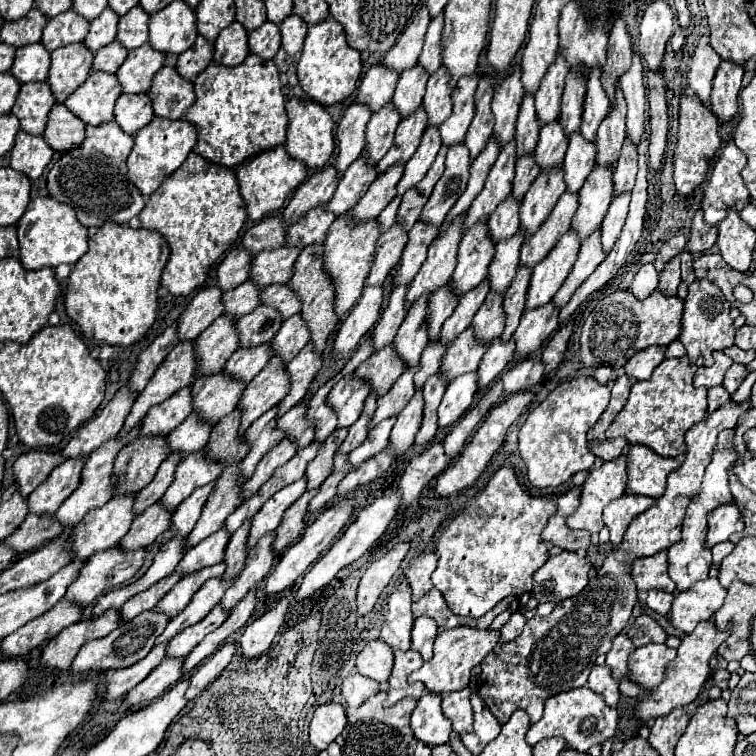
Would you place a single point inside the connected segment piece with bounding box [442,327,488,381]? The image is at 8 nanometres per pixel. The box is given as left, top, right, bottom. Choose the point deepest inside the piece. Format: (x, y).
(463, 355)

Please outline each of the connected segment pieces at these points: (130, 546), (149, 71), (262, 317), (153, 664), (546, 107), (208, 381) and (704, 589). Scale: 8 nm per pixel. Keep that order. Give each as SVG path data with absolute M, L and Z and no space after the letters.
M156 501L154 505L150 505L150 509L146 509L134 519L130 531L126 533L126 537L122 537L120 547L128 551L148 547L160 533L164 533L170 527L170 523L172 513L162 505L162 501Z
M148 43L128 51L126 61L116 73L122 93L146 93L150 89L152 77L164 65L164 57L164 53L152 49Z
M258 305L252 313L240 317L238 331L240 331L240 345L260 345L274 339L282 325L282 315L266 305Z
M168 641L162 645L156 645L148 657L142 661L126 667L126 669L110 669L106 671L106 699L118 699L126 695L132 687L136 687L142 679L146 679L166 657Z
M558 51L556 61L548 67L546 75L540 81L536 97L536 113L540 125L546 125L554 119L558 119L558 109L560 109L560 99L564 91L564 79L570 71L568 61L562 57L562 51Z
M222 371L202 377L192 385L194 411L208 423L218 423L226 413L230 413L238 405L238 399L242 397L244 389L246 383L228 377Z
M716 577L694 583L688 591L676 593L670 611L670 623L682 633L692 633L700 621L708 621L726 597L726 589Z

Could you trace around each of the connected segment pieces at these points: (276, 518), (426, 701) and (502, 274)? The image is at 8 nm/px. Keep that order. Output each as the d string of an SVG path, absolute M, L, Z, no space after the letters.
M306 475L302 477L302 479L298 479L298 481L294 481L294 485L286 485L284 489L280 489L274 497L270 497L268 501L266 501L266 505L254 515L254 519L252 519L252 529L250 529L250 547L258 541L258 537L262 537L264 533L268 533L268 531L274 531L278 525L280 525L280 521L282 521L282 517L284 517L284 513L286 513L286 509L302 495L306 491Z
M426 693L412 717L410 717L410 727L412 733L418 741L436 747L436 745L444 745L450 741L450 733L452 733L452 725L450 721L444 717L442 709L440 709L440 697L434 697L432 693Z
M518 229L512 237L496 243L496 255L490 263L490 289L506 291L520 265L520 247L524 243L524 229Z

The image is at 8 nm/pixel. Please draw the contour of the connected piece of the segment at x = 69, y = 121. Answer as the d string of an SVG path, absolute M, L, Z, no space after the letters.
M58 103L48 113L48 125L42 137L54 151L70 151L84 141L84 127L84 121L68 111L66 105Z

